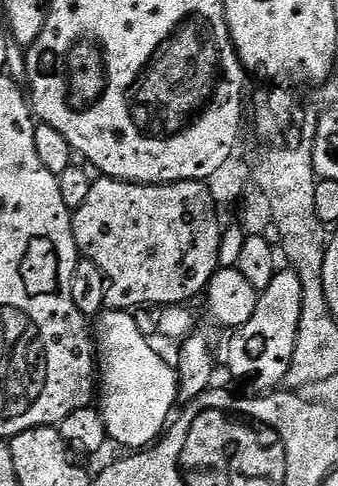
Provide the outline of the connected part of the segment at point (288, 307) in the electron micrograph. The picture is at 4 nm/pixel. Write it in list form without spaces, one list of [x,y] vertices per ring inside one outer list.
[[[290,269],[278,270],[271,286],[260,292],[255,315],[232,332],[227,347],[227,365],[233,376],[257,381],[258,392],[272,392],[292,370],[299,319],[302,317],[302,280]]]

